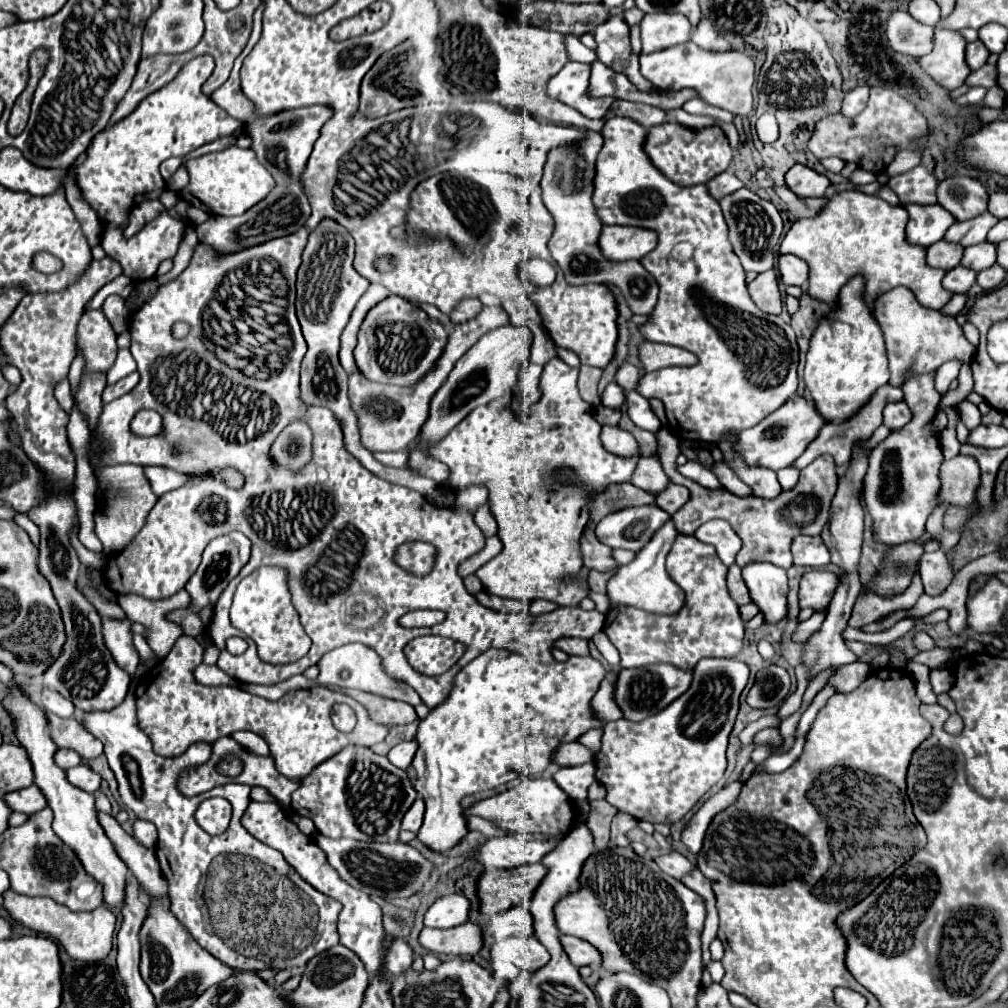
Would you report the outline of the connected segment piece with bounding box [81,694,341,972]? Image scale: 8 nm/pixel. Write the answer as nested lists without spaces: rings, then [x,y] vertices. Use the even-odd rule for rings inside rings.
[[[127,694],[123,706],[117,706],[113,712],[83,714],[81,722],[83,726],[87,726],[87,730],[91,730],[91,734],[95,734],[103,742],[105,756],[119,782],[119,794],[123,804],[131,808],[137,818],[149,820],[157,826],[159,840],[157,840],[155,854],[157,854],[161,872],[169,882],[171,910],[173,914],[177,914],[177,918],[187,926],[191,936],[207,952],[211,952],[215,958],[219,958],[223,964],[231,968],[237,968],[243,972],[255,972],[255,970],[305,968],[311,958],[339,944],[339,934],[337,934],[337,914],[341,910],[339,902],[317,892],[313,886],[301,880],[301,876],[287,864],[281,852],[261,844],[259,840],[255,840],[251,834],[243,830],[239,818],[243,816],[243,810],[251,802],[249,800],[251,788],[247,784],[217,786],[215,790],[203,792],[193,798],[185,798],[177,792],[177,774],[191,764],[201,764],[203,760],[207,760],[211,754],[209,752],[211,744],[195,742],[195,746],[187,748],[187,752],[175,758],[165,758],[155,754],[151,748],[151,740],[135,726],[135,698],[131,694]],[[213,796],[221,796],[229,800],[233,806],[231,824],[221,836],[207,834],[195,822],[197,806],[203,800]]]

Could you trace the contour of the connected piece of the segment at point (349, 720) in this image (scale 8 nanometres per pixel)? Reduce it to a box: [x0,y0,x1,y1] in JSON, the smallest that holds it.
[331,704,357,732]

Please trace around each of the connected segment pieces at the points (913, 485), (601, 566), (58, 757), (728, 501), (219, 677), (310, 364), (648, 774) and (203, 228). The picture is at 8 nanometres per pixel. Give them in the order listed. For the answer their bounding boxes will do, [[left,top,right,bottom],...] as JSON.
[[863,374,943,546],[581,528,613,572],[53,750,81,768],[657,428,837,570],[193,664,235,686],[295,218,437,498],[595,658,747,822],[199,30,331,256]]

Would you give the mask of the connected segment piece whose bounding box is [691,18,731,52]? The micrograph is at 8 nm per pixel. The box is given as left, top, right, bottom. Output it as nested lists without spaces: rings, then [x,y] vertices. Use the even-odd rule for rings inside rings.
[[[705,18],[699,22],[699,26],[695,28],[693,32],[693,38],[691,38],[699,48],[703,50],[711,50],[711,52],[727,52],[731,50],[729,42],[715,32],[715,28],[711,26],[711,22],[707,22]]]

